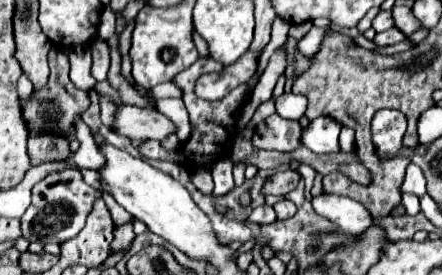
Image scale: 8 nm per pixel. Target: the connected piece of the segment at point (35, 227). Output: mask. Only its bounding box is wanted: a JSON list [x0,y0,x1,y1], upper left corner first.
[21,170,101,244]

